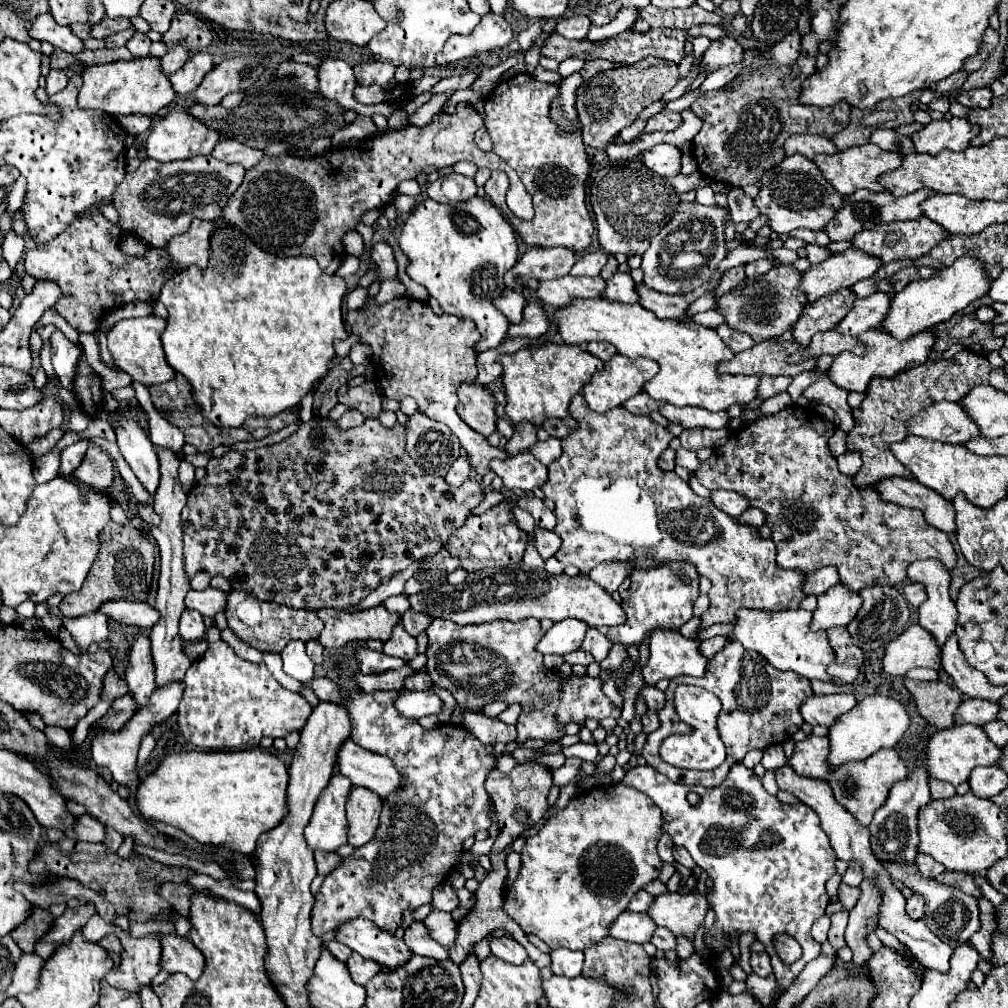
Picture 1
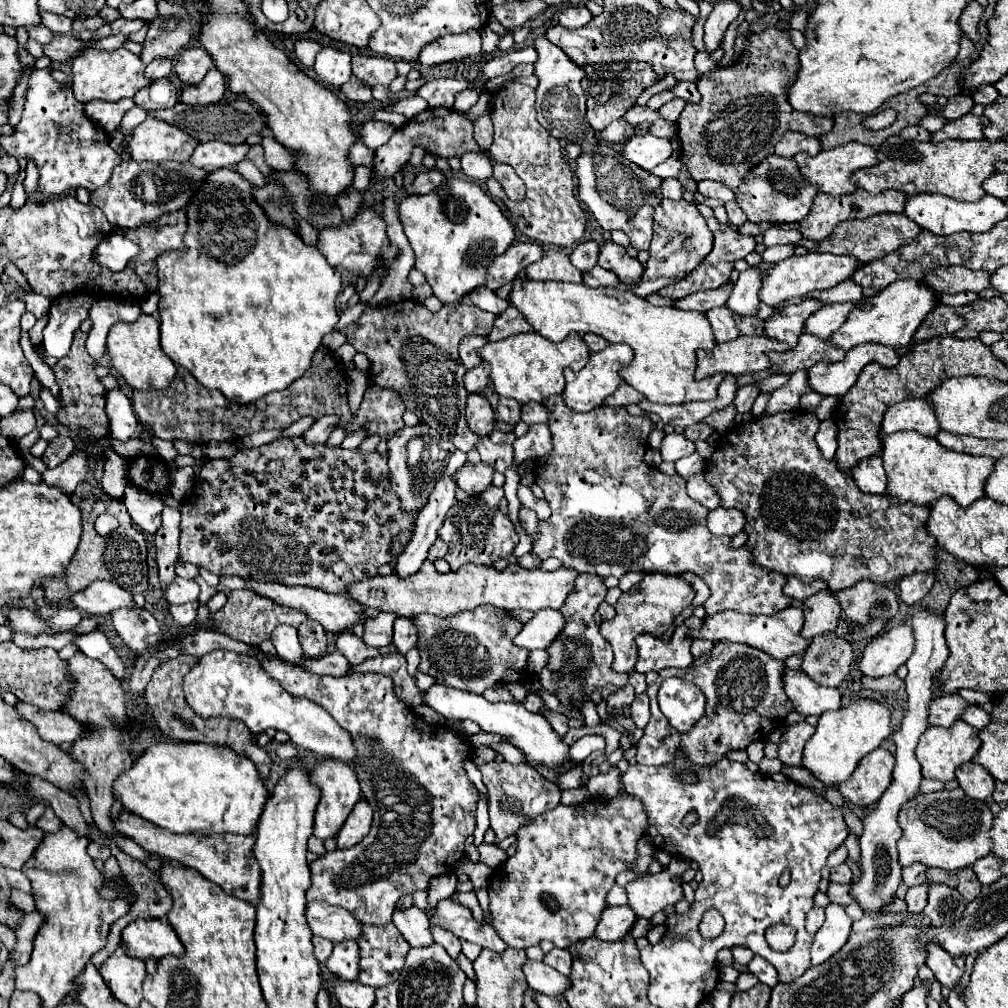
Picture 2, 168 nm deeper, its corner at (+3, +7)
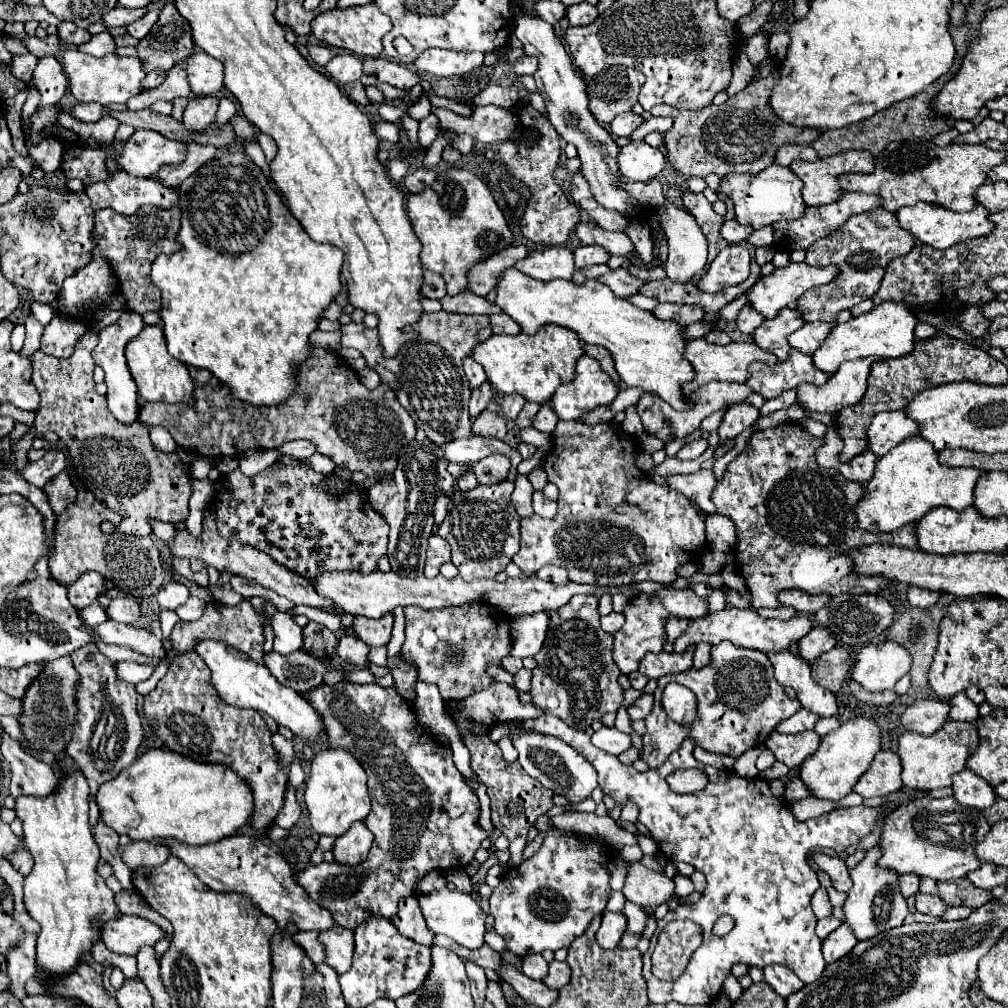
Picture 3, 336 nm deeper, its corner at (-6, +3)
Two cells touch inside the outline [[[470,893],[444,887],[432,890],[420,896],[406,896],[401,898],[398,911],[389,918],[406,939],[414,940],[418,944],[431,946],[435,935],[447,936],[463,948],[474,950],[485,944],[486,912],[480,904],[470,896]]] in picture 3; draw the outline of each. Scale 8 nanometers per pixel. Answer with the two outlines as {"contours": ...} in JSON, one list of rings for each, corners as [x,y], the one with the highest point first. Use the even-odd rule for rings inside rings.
{"contours":[[[[444,887],[441,890],[432,890],[417,897],[420,911],[424,915],[428,931],[434,935],[447,936],[463,948],[474,950],[485,944],[486,912],[480,904],[470,896],[470,893]]],[[[416,895],[401,898],[398,911],[389,919],[406,939],[428,946],[434,941],[435,935],[428,931]]]]}

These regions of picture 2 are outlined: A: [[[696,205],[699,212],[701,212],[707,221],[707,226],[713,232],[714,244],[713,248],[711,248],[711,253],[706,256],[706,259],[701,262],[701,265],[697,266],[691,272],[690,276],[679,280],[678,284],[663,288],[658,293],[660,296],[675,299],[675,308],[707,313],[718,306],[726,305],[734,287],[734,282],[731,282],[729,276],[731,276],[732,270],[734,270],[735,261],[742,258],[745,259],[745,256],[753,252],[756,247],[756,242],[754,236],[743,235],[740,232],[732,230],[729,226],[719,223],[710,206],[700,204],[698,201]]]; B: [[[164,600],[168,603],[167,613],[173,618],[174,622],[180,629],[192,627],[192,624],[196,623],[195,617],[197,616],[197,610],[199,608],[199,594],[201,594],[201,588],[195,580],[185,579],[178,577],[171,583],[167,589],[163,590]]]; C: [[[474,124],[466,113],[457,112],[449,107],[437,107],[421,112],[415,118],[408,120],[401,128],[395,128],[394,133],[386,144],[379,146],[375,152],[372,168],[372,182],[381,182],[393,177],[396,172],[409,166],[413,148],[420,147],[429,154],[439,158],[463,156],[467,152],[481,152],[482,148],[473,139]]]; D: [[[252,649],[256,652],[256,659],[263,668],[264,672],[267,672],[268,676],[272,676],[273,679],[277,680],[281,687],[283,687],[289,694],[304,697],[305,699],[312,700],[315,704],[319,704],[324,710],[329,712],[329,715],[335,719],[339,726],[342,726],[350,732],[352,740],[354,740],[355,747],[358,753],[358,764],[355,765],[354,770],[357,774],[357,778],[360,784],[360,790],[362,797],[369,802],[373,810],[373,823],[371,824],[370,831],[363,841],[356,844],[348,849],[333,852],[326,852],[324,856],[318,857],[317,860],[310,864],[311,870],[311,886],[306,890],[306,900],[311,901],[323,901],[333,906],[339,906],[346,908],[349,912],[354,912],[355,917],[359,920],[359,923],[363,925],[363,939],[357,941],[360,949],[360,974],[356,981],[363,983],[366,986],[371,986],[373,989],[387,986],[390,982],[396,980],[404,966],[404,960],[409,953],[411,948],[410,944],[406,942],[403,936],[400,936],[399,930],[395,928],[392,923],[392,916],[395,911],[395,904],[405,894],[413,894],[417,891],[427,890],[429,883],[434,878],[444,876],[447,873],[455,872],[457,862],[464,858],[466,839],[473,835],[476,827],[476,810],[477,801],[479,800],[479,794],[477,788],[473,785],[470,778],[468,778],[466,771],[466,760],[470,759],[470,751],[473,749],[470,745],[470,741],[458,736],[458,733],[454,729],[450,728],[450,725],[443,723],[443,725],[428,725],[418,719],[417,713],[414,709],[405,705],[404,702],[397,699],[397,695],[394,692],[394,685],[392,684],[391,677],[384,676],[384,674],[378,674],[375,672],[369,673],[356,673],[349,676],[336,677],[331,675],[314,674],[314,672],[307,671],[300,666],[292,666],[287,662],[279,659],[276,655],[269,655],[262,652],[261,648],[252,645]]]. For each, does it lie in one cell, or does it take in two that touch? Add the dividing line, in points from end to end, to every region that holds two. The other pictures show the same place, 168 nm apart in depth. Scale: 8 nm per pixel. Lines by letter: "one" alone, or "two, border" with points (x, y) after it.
A: two, border (729, 280), (711, 289), (694, 291), (676, 301)
B: two, border (196, 601), (182, 603), (168, 605)
C: one
D: two, border (391, 923), (377, 924), (364, 925)

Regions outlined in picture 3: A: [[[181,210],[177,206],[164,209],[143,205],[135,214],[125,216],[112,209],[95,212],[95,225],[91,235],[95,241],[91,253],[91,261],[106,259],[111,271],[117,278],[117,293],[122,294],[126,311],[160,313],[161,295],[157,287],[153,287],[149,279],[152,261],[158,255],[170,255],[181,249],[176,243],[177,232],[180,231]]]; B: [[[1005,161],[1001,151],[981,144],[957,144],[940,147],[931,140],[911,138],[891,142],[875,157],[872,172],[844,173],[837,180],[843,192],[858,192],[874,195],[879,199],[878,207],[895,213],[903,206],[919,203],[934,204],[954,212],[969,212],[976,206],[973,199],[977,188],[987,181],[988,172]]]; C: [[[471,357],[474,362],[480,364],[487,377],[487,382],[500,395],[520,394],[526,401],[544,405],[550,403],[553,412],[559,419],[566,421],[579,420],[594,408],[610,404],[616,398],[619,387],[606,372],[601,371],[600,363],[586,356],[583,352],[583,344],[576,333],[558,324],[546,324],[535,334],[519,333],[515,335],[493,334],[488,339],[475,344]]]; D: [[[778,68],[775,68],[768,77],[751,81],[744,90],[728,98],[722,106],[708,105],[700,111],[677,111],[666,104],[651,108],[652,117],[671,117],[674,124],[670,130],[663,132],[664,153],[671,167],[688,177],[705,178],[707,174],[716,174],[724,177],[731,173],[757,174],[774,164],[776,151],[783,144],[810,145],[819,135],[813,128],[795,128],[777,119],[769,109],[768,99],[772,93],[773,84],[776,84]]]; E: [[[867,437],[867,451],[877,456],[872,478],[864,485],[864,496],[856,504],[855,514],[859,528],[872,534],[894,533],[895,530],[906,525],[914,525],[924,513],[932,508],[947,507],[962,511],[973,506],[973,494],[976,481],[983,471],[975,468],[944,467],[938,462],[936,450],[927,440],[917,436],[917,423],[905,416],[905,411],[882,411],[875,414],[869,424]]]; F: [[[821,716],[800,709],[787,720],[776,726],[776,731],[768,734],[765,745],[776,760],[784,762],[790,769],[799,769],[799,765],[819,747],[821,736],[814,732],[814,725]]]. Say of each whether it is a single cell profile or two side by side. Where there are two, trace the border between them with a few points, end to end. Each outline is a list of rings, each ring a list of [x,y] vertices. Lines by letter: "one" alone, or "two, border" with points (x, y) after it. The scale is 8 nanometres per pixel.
A: one
B: one
C: two, border (583, 353), (577, 359), (572, 369), (571, 378), (562, 383), (552, 393), (550, 402)
D: one
E: two, border (916, 435), (908, 435), (884, 455), (877, 458)
F: two, border (813, 729), (795, 733), (774, 731)

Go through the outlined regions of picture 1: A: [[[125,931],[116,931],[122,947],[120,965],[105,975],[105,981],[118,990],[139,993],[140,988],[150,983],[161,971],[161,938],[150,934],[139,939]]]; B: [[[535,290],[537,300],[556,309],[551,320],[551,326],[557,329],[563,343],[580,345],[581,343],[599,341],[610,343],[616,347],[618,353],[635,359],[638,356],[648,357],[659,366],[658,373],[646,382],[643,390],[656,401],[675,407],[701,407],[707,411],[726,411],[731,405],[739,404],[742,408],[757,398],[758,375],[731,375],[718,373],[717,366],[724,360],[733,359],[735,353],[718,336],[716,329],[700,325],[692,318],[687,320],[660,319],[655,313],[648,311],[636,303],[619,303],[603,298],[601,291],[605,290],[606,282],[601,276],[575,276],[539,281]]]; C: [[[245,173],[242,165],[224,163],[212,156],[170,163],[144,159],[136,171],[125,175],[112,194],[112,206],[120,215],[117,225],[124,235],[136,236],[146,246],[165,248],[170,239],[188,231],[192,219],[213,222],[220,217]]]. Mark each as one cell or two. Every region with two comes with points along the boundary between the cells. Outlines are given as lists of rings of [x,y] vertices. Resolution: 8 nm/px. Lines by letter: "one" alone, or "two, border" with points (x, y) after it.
A: one
B: two, border (601, 297), (574, 297), (564, 307), (555, 308)
C: one

